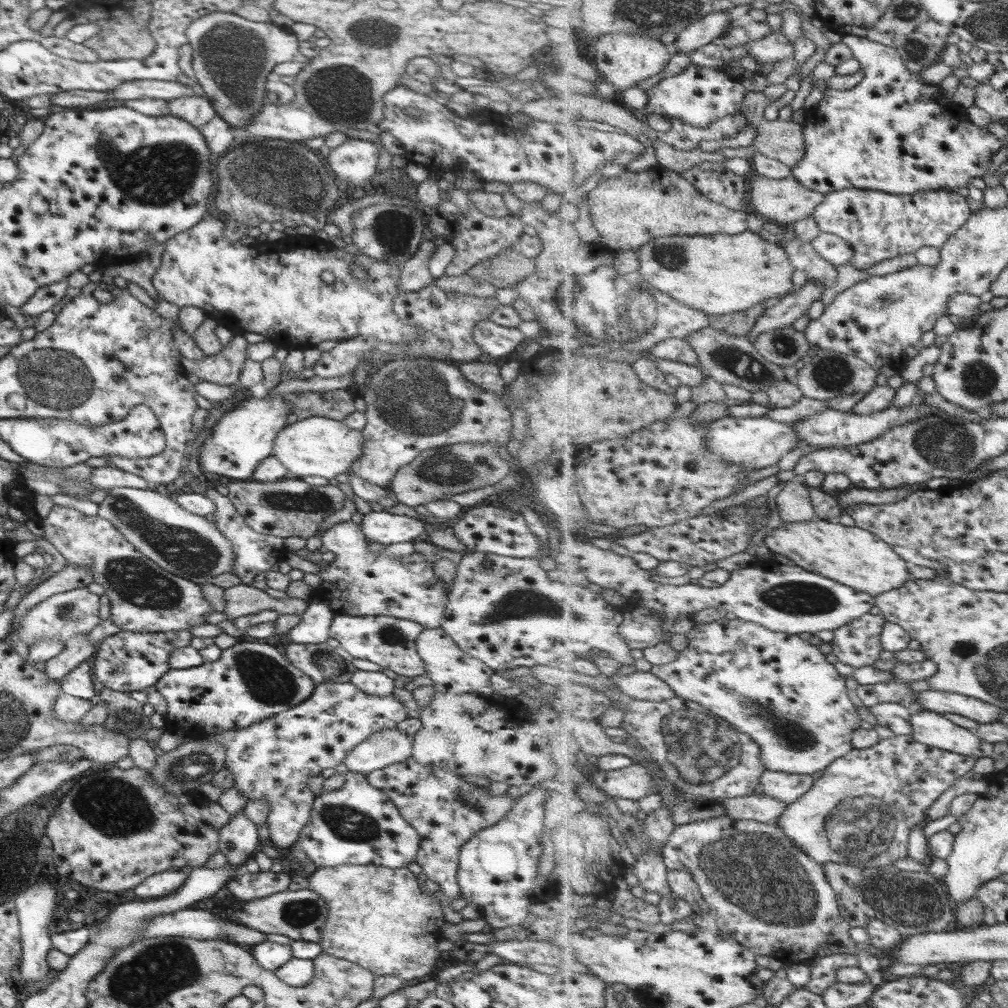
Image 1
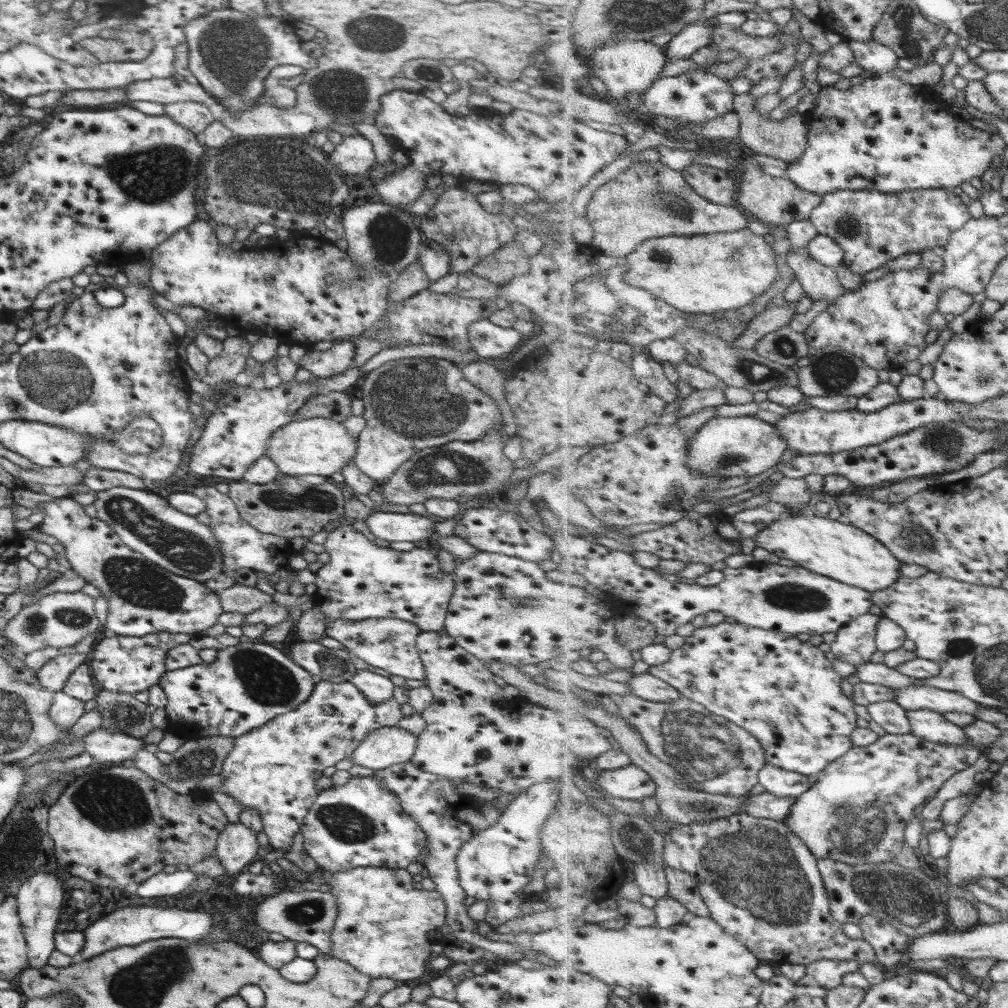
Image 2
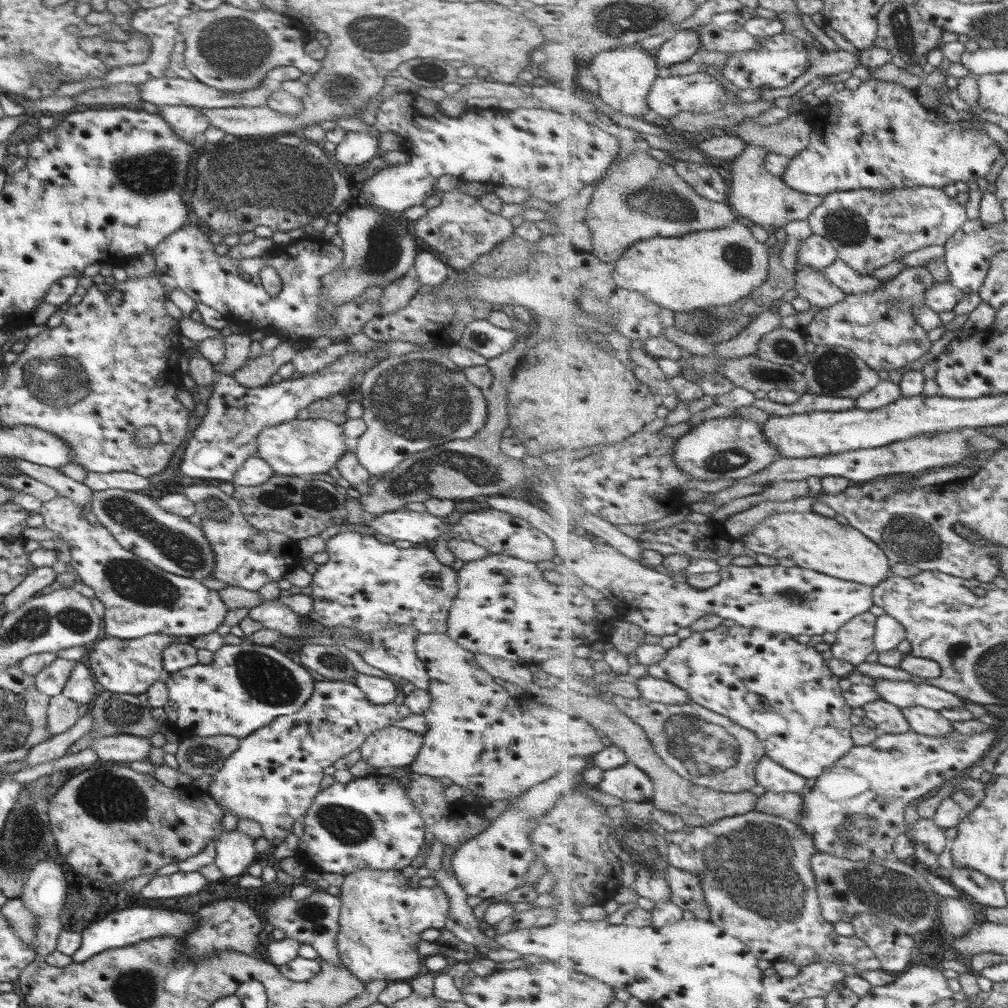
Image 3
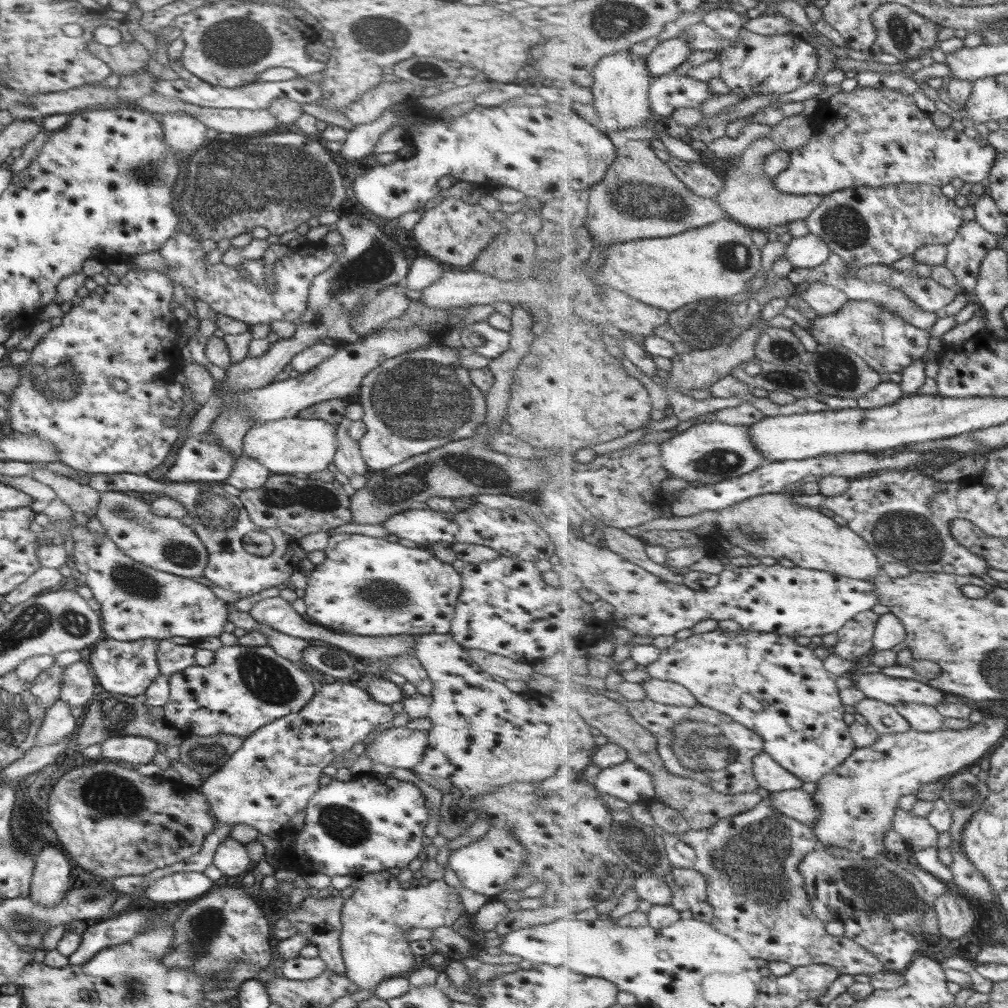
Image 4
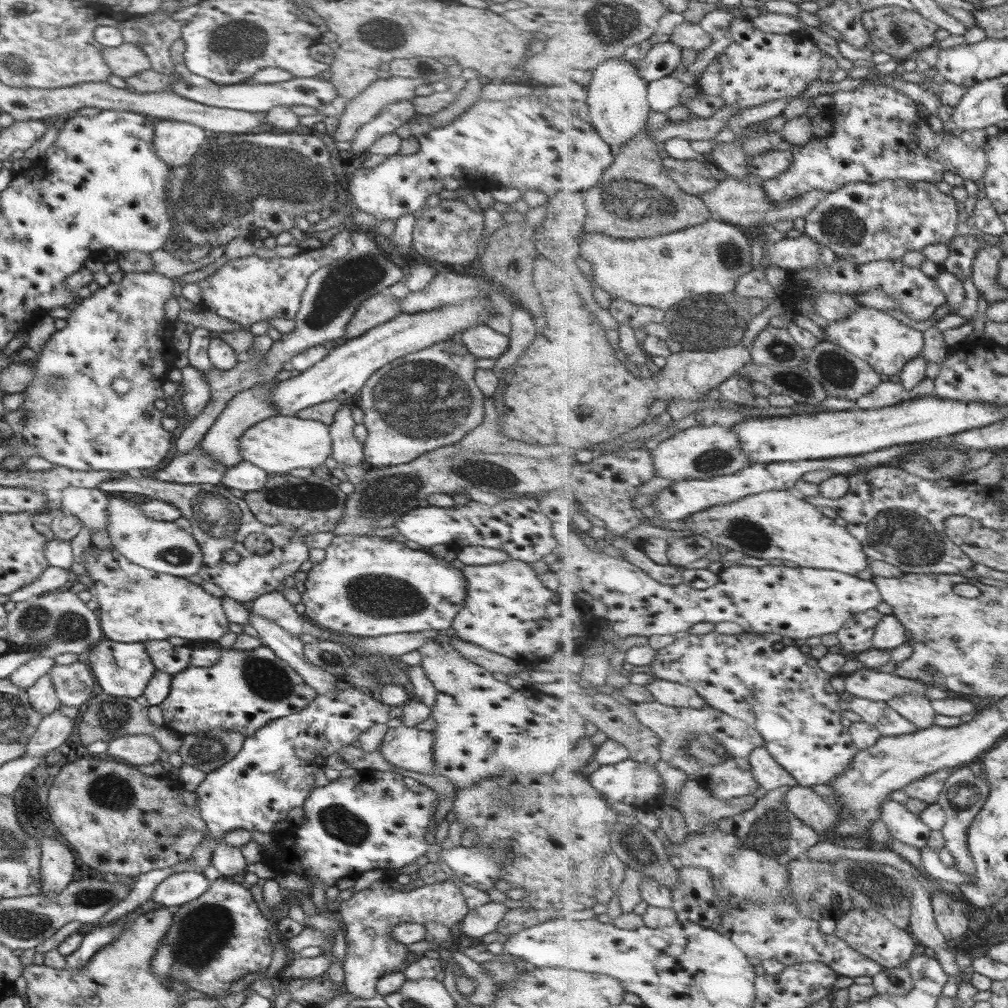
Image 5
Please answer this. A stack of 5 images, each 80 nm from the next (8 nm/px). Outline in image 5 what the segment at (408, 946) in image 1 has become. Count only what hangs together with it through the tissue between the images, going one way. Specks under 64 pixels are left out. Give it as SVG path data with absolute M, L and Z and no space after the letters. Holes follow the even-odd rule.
M447 878L409 892L395 890L390 885L375 880L367 888L340 901L334 912L344 931L342 969L345 992L357 996L357 999L366 999L376 995L377 981L383 975L401 972L399 966L407 958L406 945L394 939L390 933L392 926L402 922L416 922L421 925L437 922L450 927L454 922L462 922L469 909L460 890Z

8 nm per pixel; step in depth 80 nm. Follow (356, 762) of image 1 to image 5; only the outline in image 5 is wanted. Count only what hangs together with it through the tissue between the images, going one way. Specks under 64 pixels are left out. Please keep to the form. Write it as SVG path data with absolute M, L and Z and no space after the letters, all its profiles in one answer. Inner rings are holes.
M416 726L389 727L378 746L389 765L423 775L439 776L433 767L433 736Z

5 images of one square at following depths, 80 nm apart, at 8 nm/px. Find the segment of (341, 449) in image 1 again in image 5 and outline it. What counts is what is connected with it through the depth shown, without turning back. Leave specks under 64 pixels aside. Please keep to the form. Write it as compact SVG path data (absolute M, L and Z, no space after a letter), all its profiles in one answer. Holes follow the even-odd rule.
M271 415L257 421L240 436L238 444L243 461L250 462L269 475L283 475L293 468L317 469L332 453L327 425L296 416Z

